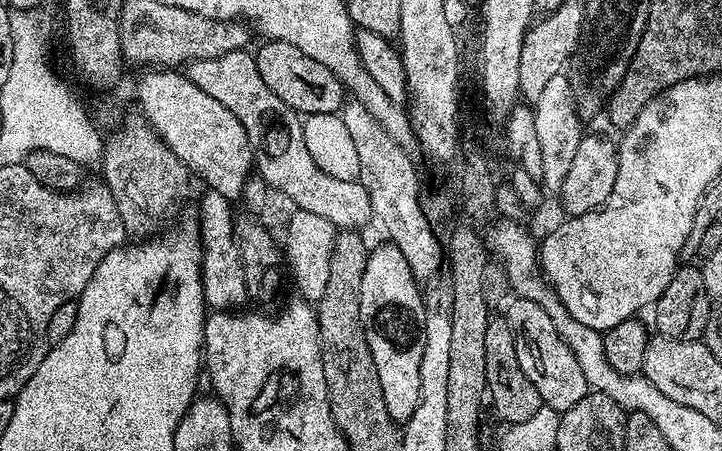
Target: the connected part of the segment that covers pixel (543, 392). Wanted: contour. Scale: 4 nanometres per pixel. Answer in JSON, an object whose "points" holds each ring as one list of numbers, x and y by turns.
{"points":[[513,299,513,304,506,309,510,334,514,334,514,351,518,354,518,363,522,366,526,378,534,382,534,390,538,390,540,403,545,409,556,414,570,410,570,406,578,406,590,389,586,382,586,374,582,374,582,366,578,366,578,358,562,342,550,314,538,306,538,302]]}

